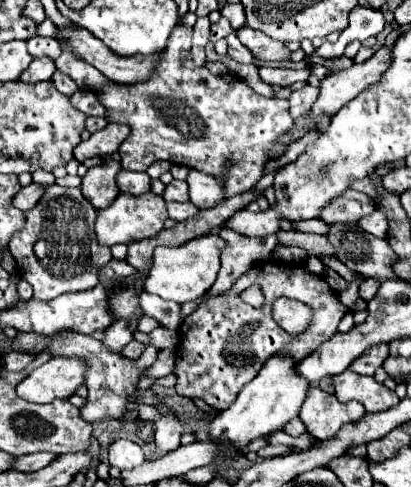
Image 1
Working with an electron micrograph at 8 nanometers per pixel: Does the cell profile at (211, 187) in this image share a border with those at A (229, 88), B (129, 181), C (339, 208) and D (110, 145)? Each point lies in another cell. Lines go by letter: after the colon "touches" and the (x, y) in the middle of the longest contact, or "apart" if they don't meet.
A: touches (212, 176)
B: apart
C: apart
D: apart

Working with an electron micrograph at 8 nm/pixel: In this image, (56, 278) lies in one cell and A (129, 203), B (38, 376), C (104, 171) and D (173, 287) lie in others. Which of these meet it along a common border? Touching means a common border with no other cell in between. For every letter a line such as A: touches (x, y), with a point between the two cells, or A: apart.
A: touches (96, 235)
B: apart
C: touches (87, 199)
D: apart

